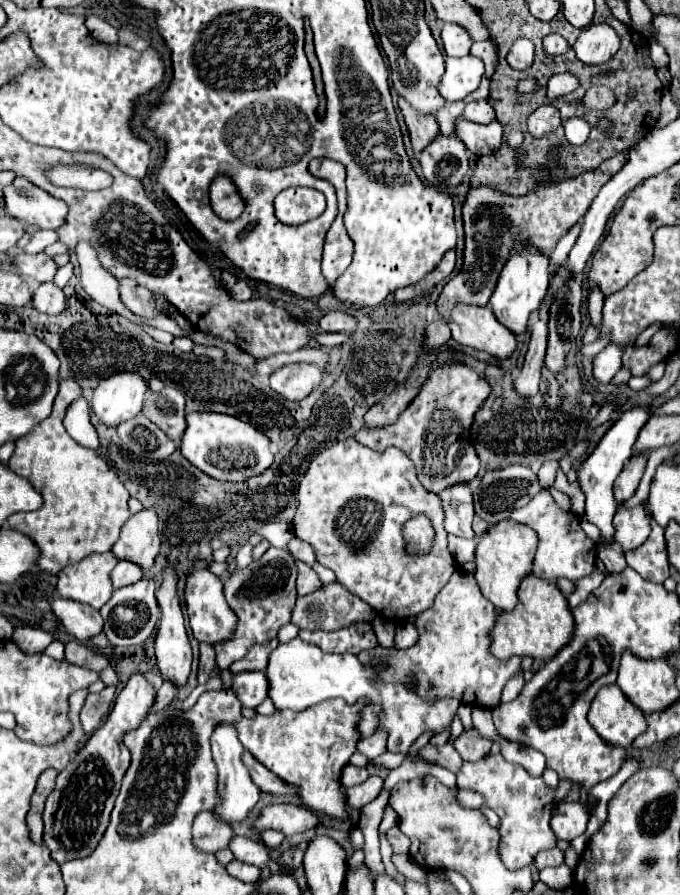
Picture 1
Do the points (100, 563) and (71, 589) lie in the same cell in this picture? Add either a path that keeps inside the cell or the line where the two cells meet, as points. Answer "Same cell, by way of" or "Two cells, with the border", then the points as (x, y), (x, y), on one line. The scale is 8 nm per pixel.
Same cell, by way of (88, 572)

